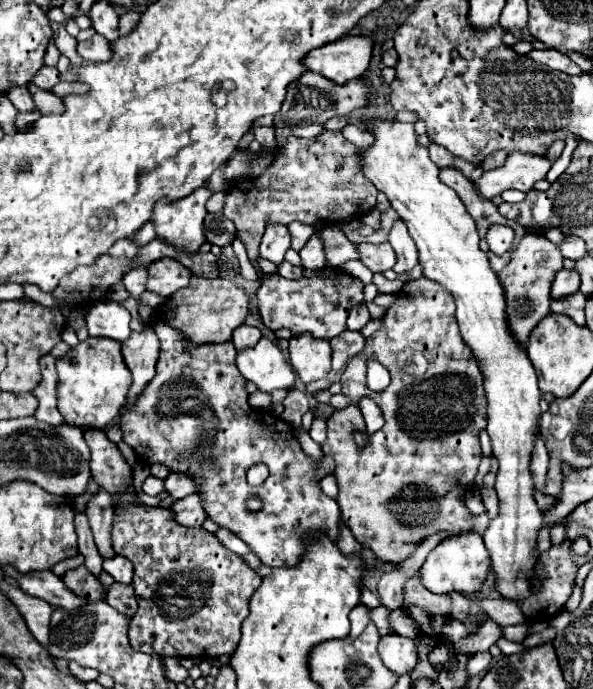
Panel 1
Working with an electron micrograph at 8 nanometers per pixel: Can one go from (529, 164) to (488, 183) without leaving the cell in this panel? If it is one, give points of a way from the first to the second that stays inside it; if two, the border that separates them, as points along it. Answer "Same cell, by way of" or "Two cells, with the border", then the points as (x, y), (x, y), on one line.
Same cell, by way of (526, 171)

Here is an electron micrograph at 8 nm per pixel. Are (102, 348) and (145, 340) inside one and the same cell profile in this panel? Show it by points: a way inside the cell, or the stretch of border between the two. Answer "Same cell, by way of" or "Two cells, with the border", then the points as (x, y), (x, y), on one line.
Two cells, with the border (121, 344), (124, 363), (126, 363), (129, 374), (131, 374), (133, 379), (124, 409)

